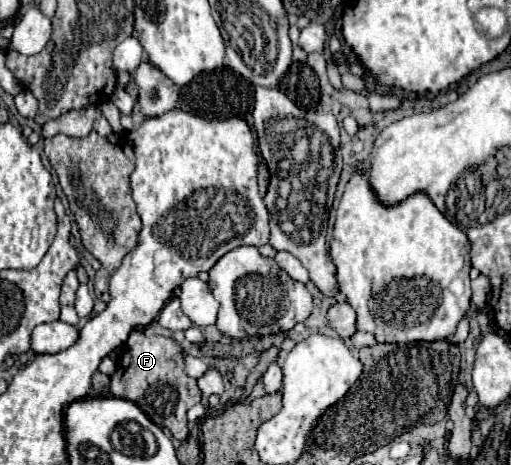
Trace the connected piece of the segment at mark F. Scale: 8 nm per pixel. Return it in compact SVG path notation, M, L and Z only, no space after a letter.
M133 330L129 335L126 344L124 344L124 354L120 356L120 366L116 370L116 374L110 376L110 386L108 386L108 396L112 398L124 398L134 402L156 426L160 428L168 428L170 434L184 442L188 438L188 430L186 430L186 412L188 408L192 408L194 404L198 404L202 400L200 390L196 386L194 378L188 378L184 372L184 358L186 352L184 348L174 340L174 338L166 338L166 336L146 336L141 330Z

